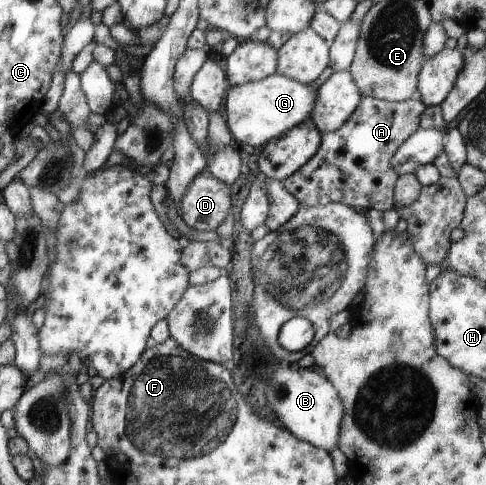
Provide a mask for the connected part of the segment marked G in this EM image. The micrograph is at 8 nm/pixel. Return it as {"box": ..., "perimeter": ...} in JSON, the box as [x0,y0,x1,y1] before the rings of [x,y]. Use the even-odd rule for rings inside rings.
{"box":[223,73,318,146],"perimeter":[[[277,73],[239,86],[231,86],[227,91],[223,111],[227,117],[228,130],[233,134],[237,145],[264,146],[270,139],[279,137],[291,127],[310,120],[317,91],[318,89],[313,89],[308,84]]]}

